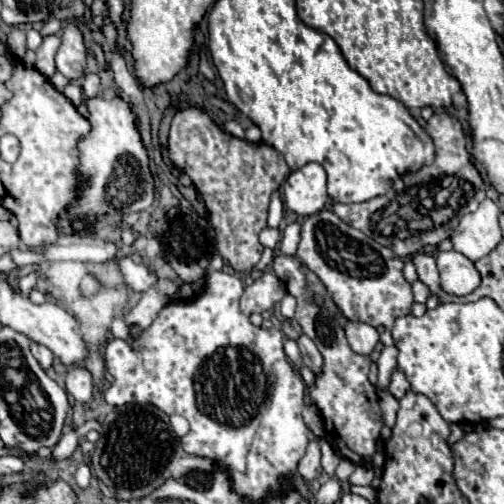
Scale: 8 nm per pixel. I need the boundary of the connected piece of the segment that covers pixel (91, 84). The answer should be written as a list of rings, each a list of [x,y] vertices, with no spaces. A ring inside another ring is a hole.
[[[93,73],[85,75],[85,79],[83,79],[83,93],[85,93],[87,97],[91,97],[93,93],[97,93],[99,87],[101,87],[101,79],[99,79],[97,75],[93,75]]]

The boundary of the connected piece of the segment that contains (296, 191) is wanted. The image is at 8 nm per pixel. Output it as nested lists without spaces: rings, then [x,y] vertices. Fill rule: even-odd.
[[[307,163],[283,183],[283,201],[297,215],[313,215],[327,203],[327,175],[319,163]]]

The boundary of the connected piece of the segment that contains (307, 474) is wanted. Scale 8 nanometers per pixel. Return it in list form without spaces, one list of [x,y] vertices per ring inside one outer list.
[[[311,441],[309,447],[307,447],[305,457],[303,457],[301,463],[299,463],[299,475],[301,475],[307,483],[313,483],[313,481],[323,473],[319,459],[321,459],[319,443],[317,443],[317,441]]]

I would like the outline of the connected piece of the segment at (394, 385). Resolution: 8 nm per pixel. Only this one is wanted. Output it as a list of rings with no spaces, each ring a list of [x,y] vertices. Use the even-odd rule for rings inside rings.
[[[395,369],[395,371],[393,371],[393,375],[391,375],[389,391],[391,391],[397,399],[401,399],[401,397],[405,395],[405,391],[407,391],[407,389],[409,389],[409,381],[407,381],[407,377],[403,375],[403,371]]]

